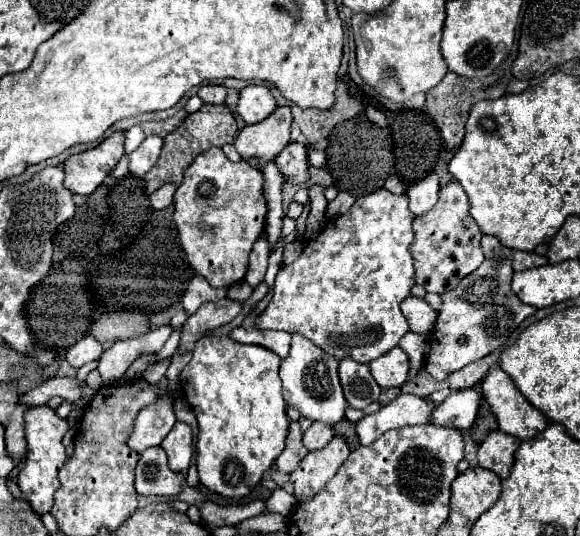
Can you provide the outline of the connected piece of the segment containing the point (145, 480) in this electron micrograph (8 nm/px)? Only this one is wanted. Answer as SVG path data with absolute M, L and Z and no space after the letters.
M152 447L140 453L136 465L136 493L138 495L178 495L182 491L184 477L170 471L168 459L162 447Z

